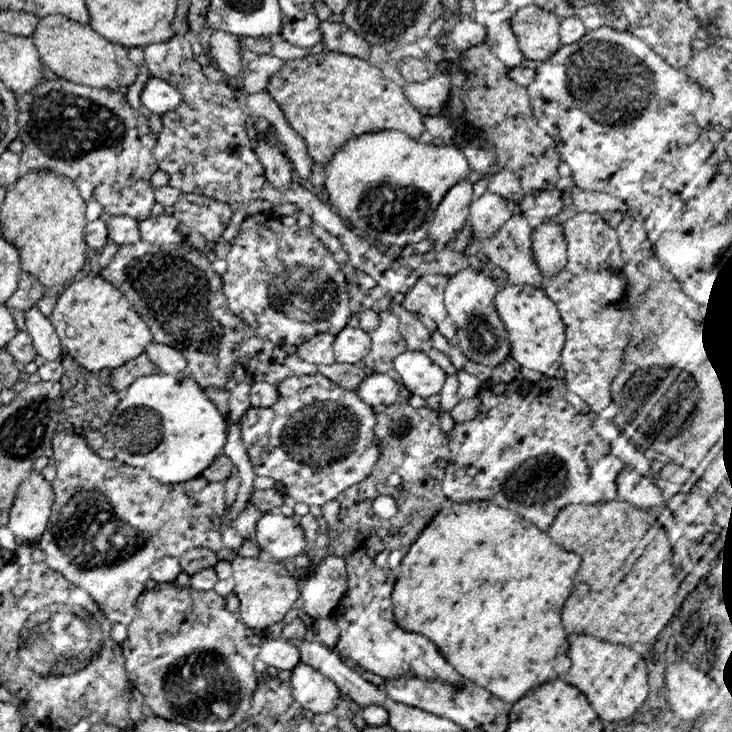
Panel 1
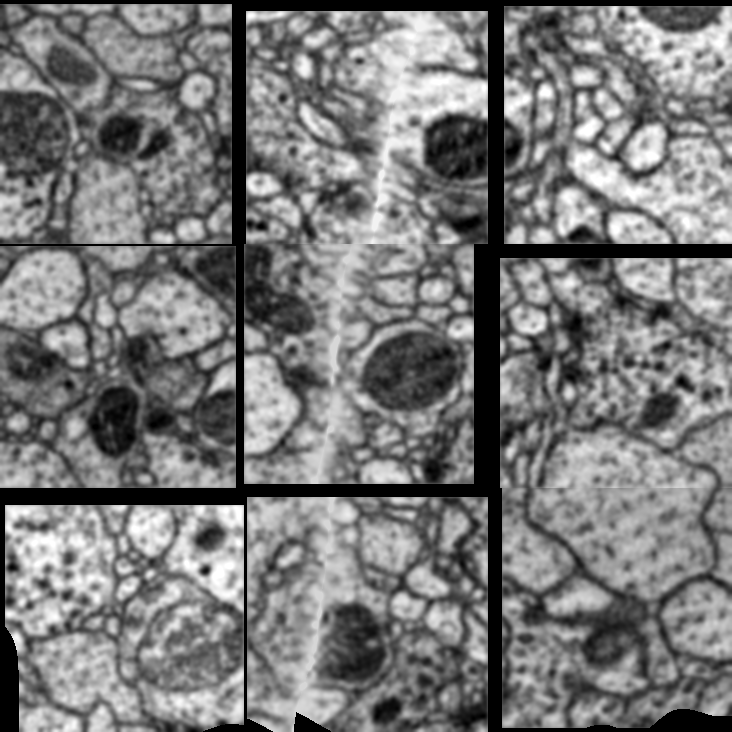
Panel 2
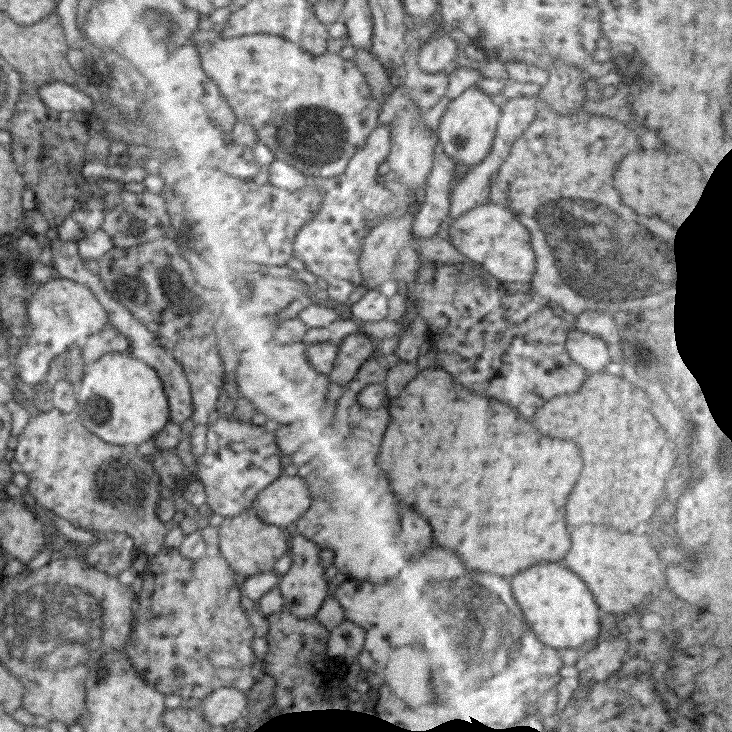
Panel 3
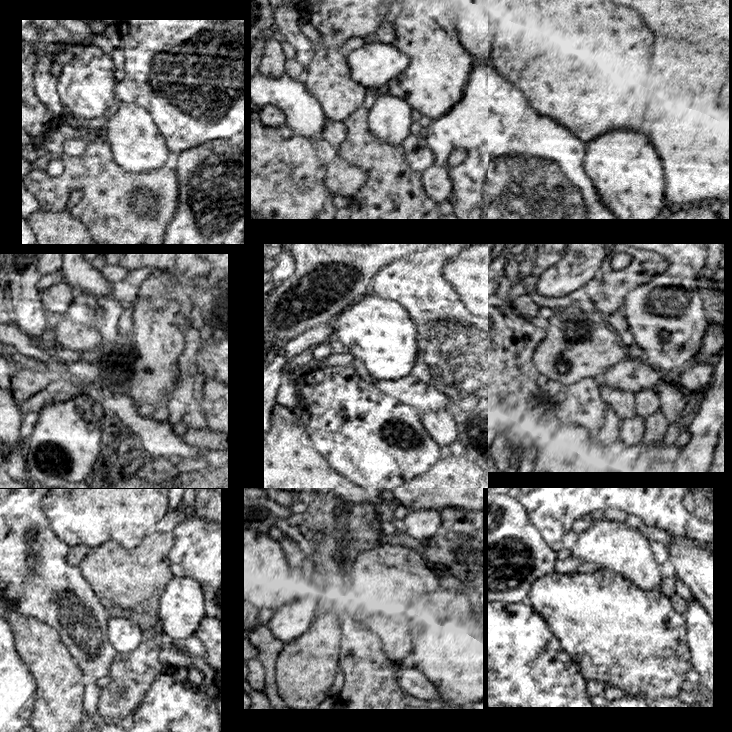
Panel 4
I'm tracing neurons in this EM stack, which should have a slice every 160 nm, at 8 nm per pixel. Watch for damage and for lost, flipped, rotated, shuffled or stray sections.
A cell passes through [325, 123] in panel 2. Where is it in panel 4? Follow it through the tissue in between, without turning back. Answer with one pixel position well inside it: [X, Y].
[494, 553]

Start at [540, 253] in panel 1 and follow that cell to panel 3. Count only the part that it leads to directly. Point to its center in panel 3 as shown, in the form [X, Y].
[467, 126]

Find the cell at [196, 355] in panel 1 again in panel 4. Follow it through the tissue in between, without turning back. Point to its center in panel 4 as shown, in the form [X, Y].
[504, 344]

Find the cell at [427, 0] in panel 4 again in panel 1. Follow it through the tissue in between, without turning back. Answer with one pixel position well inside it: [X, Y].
[368, 632]

